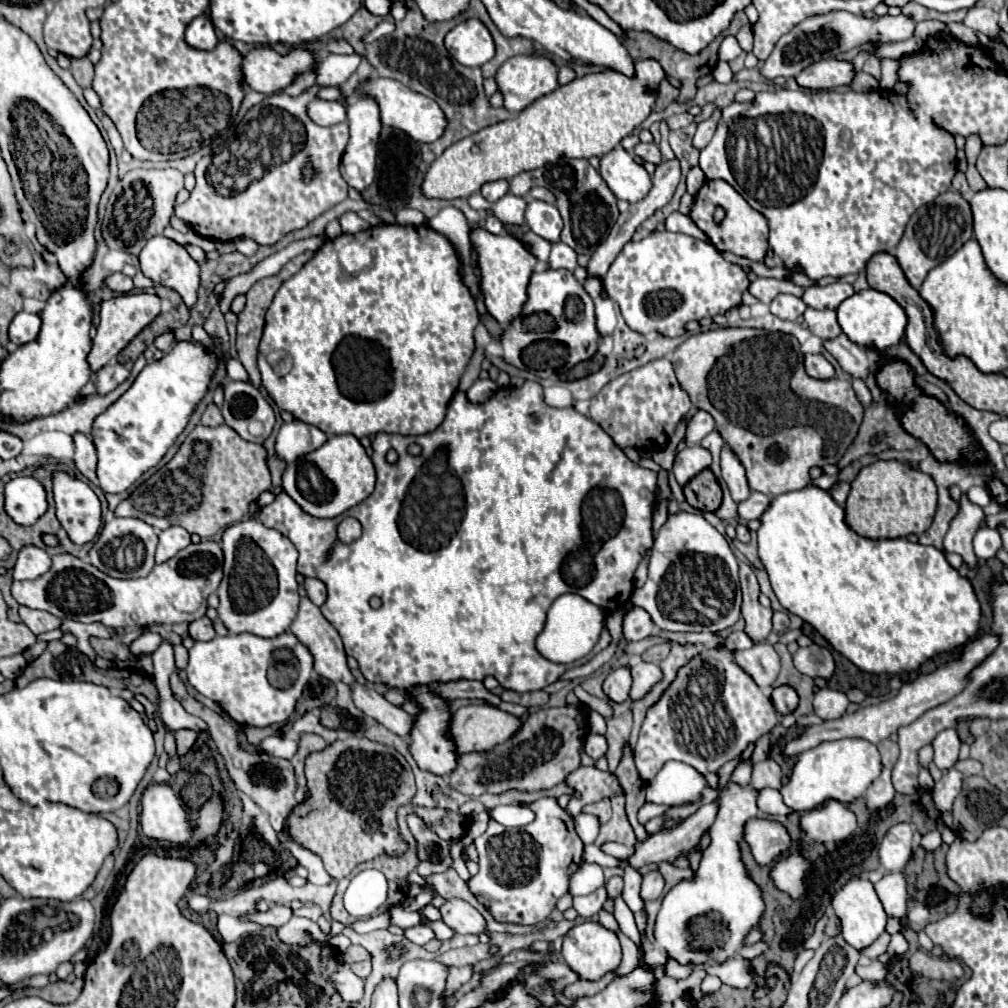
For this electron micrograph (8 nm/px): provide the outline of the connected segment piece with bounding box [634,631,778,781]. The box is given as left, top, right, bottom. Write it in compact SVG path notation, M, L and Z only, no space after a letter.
M732 631L724 643L706 647L678 669L676 679L646 711L638 735L634 759L642 781L652 781L670 759L698 765L698 771L718 771L778 723L772 699L734 661L736 651L752 645L754 641L744 631Z

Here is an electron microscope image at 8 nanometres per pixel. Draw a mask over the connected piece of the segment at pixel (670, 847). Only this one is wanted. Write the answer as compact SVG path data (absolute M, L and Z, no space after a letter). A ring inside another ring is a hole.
M714 799L712 803L706 803L702 805L696 813L688 815L686 819L678 821L674 827L670 829L662 829L658 833L652 833L644 843L638 843L634 853L626 859L626 863L634 869L640 869L644 865L650 865L650 863L664 863L664 861L674 861L678 859L680 855L688 857L688 861L692 863L692 867L696 869L698 867L698 861L700 861L700 839L702 835L712 827L712 821L716 819L716 813L718 813L718 799Z

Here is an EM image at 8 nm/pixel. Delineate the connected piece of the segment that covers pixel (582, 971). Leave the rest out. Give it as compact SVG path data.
M584 921L580 925L574 925L568 935L564 937L564 945L562 945L562 957L566 961L566 965L580 977L580 979L588 979L588 981L598 981L600 977L604 977L610 971L616 971L620 961L622 961L622 949L620 949L620 941L618 937L604 929L600 923L594 921Z

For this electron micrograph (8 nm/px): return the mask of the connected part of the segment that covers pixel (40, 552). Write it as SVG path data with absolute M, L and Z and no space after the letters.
M28 545L18 553L18 561L12 569L12 577L14 579L36 579L44 575L50 567L52 567L50 555L44 549Z

